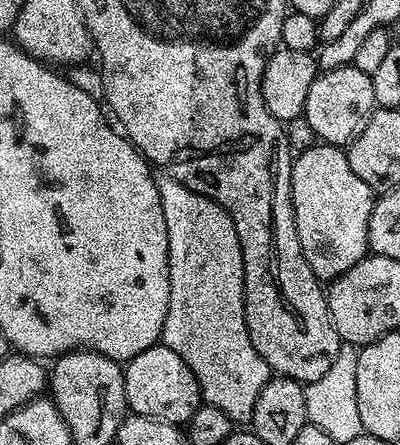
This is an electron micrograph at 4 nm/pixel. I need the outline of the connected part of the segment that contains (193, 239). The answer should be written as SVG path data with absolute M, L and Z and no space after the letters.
M165 176L157 179L158 191L160 192L160 208L164 210L164 224L168 224L168 248L169 248L169 306L168 316L165 317L164 328L162 329L161 343L170 351L174 352L187 366L189 373L194 374L197 380L201 379L222 379L222 378L270 378L272 371L267 362L256 351L254 342L251 340L248 315L246 313L245 294L243 292L243 252L240 248L240 236L236 236L236 224L232 224L232 216L218 202L213 202L208 196L204 196L200 192L196 192L192 188L188 188L184 184L180 184L175 178Z

